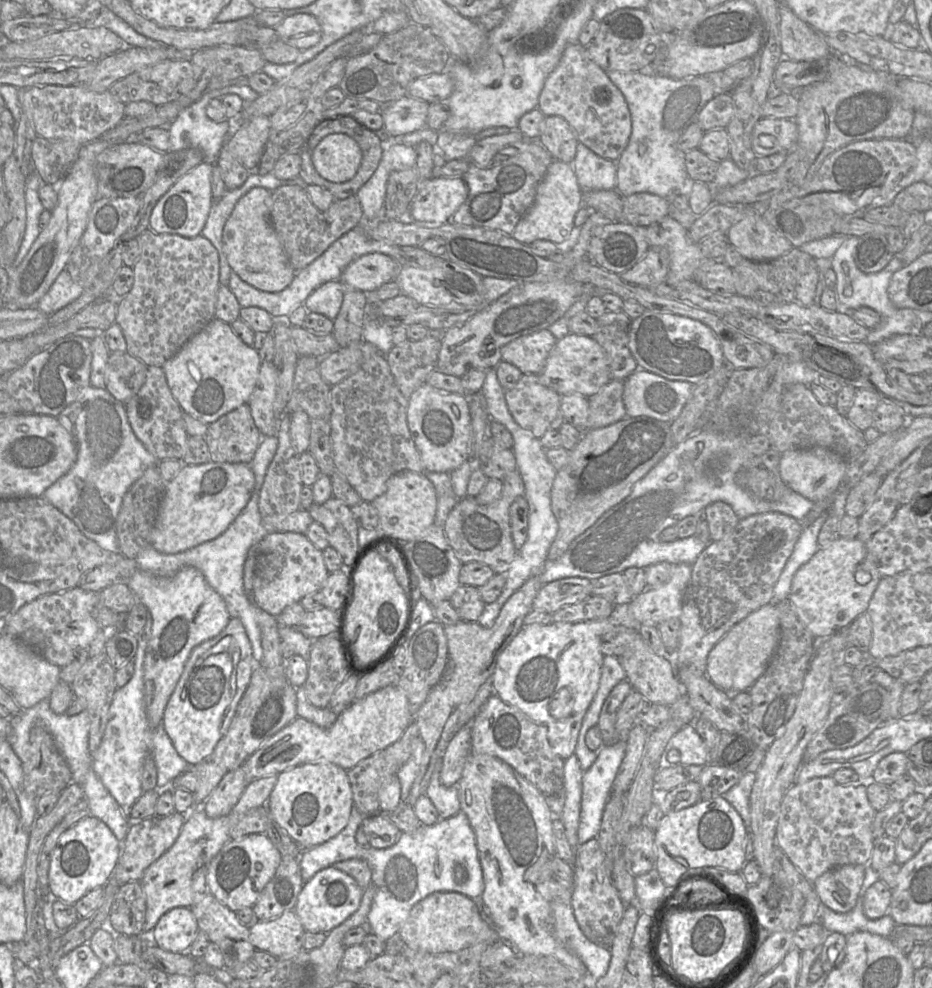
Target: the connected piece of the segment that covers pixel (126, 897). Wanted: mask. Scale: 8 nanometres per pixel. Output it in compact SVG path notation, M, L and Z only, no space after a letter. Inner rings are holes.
M140 881L120 886L109 915L109 923L115 933L138 936L143 932L145 919L146 896Z

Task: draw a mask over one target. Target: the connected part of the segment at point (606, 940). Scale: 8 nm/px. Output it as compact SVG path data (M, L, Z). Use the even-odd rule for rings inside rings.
M597 838L578 845L574 859L574 882L571 905L575 919L583 934L593 943L609 948L616 936L626 905L613 884L609 859L600 847Z

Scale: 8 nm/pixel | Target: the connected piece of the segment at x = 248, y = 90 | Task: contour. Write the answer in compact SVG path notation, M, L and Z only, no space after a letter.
M247 83L230 85L221 89L206 91L200 99L183 109L178 116L168 125L169 129L169 148L168 151L178 151L186 148L201 149L204 154L203 162L216 164L223 144L238 129L241 121L237 119L226 119L223 121L213 121L206 114L206 107L212 99L222 99L227 94L237 94L246 103L257 99L259 94L254 91Z

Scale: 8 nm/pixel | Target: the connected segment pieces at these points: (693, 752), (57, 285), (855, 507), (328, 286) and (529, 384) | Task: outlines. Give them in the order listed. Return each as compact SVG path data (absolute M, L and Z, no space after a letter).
M693 724L683 726L671 737L666 746L666 752L670 749L677 749L680 752L679 764L681 765L709 764L709 750Z
M63 269L49 290L33 307L50 316L76 300L82 292L83 288L72 280L66 269Z
M874 471L851 488L846 499L845 514L859 518L875 500L883 478Z
M340 280L329 281L315 289L304 305L309 313L319 313L334 321L341 310L345 292L346 287Z
M523 374L513 388L505 391L505 397L516 423L538 439L548 430L559 429L565 421L560 408L561 395L541 384L536 374Z

